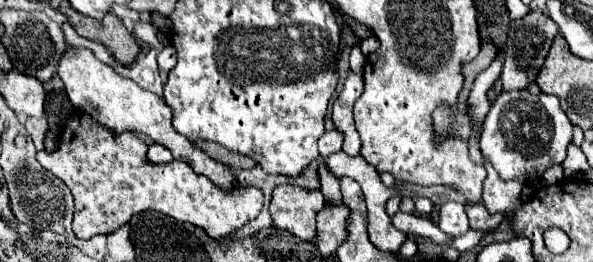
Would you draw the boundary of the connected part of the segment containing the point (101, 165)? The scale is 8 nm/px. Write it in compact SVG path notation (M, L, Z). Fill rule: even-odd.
M74 111L66 119L62 132L58 147L52 153L38 151L38 161L72 191L76 205L72 229L82 239L96 233L112 233L126 225L134 213L148 209L170 215L176 221L192 223L212 239L220 239L256 219L264 207L262 189L252 185L244 187L238 181L232 189L222 189L208 181L208 177L196 175L184 161L156 165L146 159L148 145L142 139L130 131L114 133L90 113Z

